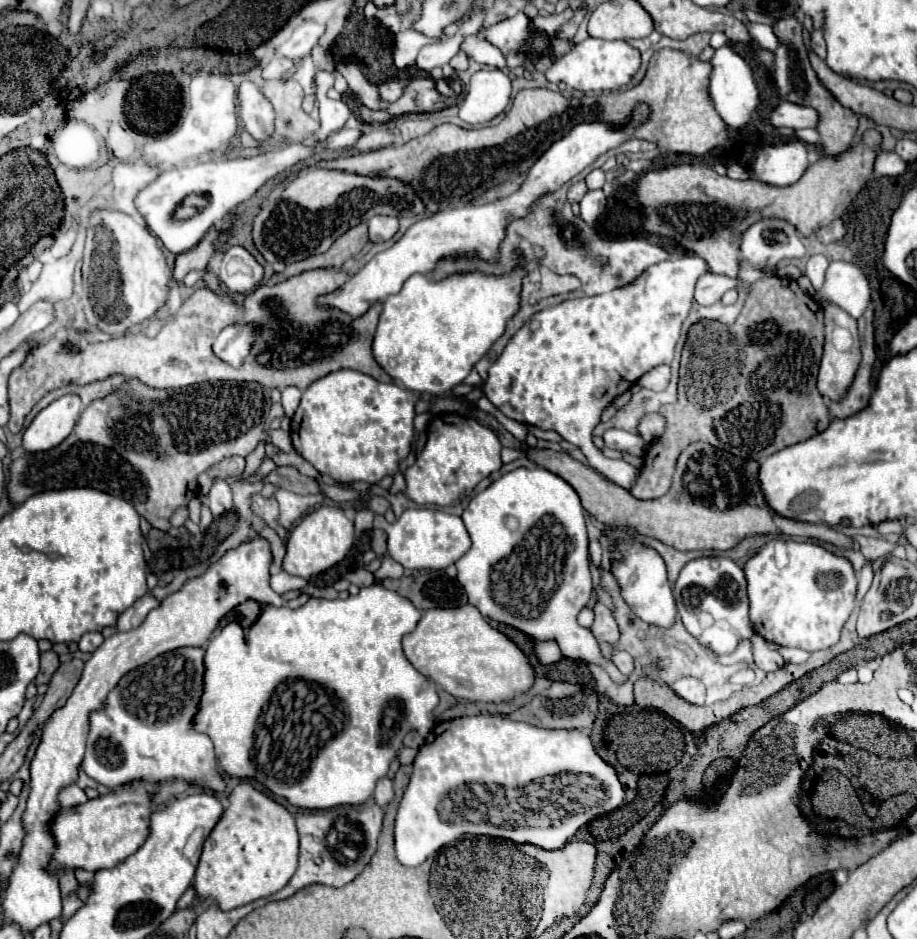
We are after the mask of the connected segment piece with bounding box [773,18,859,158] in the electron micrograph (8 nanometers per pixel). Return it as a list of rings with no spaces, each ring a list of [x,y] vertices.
[[[789,18],[789,20],[779,20],[773,26],[777,38],[781,40],[783,46],[779,46],[775,50],[775,82],[777,82],[777,90],[779,92],[787,92],[785,100],[799,104],[799,106],[811,106],[813,110],[817,110],[819,114],[819,122],[817,122],[817,132],[821,136],[821,152],[825,156],[839,156],[847,150],[851,150],[853,146],[853,136],[857,130],[857,120],[859,116],[853,114],[851,110],[843,108],[817,80],[817,74],[813,72],[809,58],[807,58],[807,48],[803,46],[803,34],[801,34],[801,24],[797,22],[797,18]]]

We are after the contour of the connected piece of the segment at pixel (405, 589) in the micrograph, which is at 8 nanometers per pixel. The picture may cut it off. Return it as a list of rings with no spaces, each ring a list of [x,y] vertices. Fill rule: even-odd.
[[[443,570],[415,576],[403,576],[399,580],[383,580],[383,586],[395,590],[399,596],[413,602],[417,610],[429,608],[459,608],[467,604],[467,596],[457,580],[449,578]]]

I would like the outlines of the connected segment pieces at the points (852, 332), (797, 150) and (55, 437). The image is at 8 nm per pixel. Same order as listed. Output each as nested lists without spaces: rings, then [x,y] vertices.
[[[827,304],[825,306],[825,352],[819,368],[819,378],[817,378],[817,388],[827,402],[843,400],[845,392],[853,384],[859,362],[861,362],[861,342],[857,334],[857,322],[839,306]]]
[[[801,140],[761,146],[751,170],[749,178],[757,182],[767,182],[769,186],[791,186],[795,184],[805,170],[809,168],[809,158],[805,144]]]
[[[61,396],[43,408],[23,432],[25,452],[43,452],[59,446],[73,430],[83,404],[77,396]]]

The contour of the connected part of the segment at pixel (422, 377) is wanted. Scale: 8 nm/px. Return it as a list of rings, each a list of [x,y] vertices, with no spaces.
[[[479,272],[433,282],[413,274],[401,292],[387,298],[373,338],[377,364],[401,386],[417,394],[441,396],[461,384],[477,360],[503,334],[505,322],[519,308],[523,272],[485,276]]]

